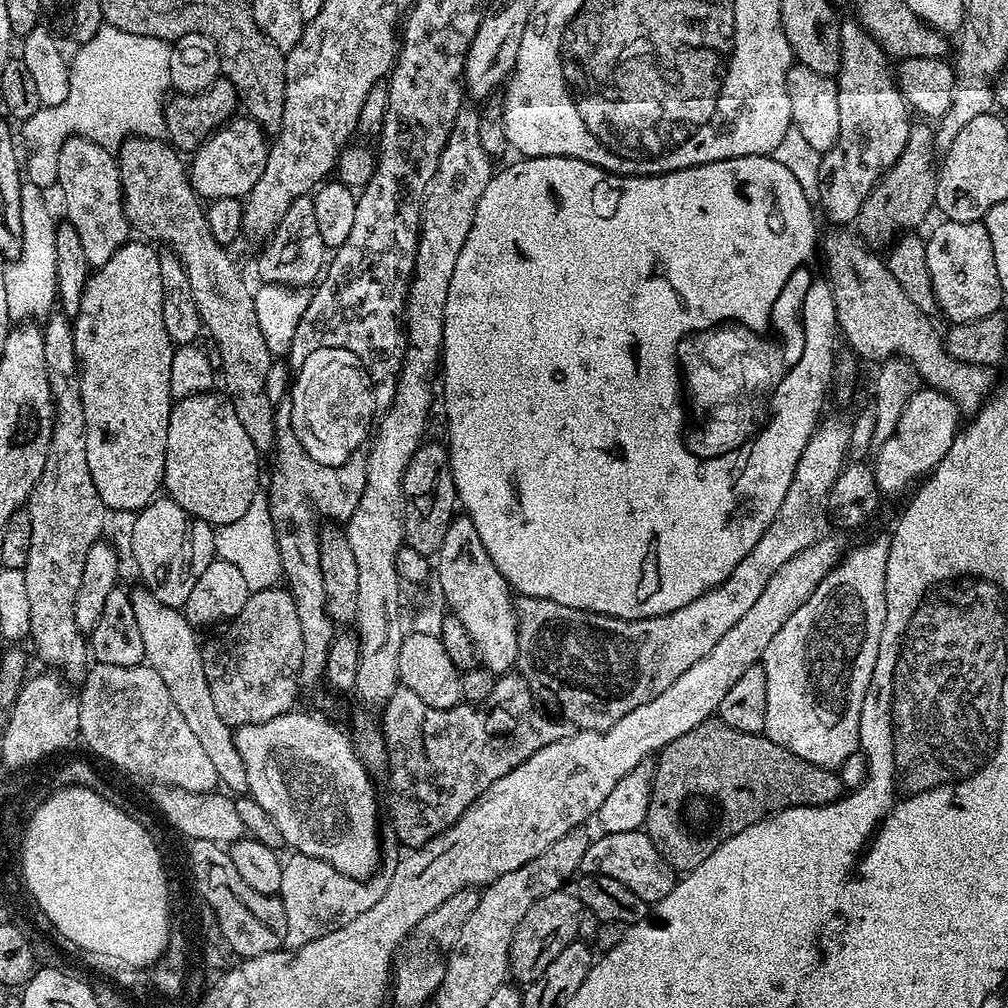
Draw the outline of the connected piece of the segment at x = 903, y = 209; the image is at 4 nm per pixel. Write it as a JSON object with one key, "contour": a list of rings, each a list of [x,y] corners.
{"contour":[[[920,123],[924,124],[912,124],[910,134],[906,138],[906,146],[902,154],[898,154],[898,162],[894,162],[894,166],[884,172],[874,190],[870,190],[866,202],[862,202],[860,215],[854,221],[855,231],[860,239],[873,249],[883,249],[891,245],[897,236],[919,229],[919,224],[936,208],[936,134],[931,123]]]}

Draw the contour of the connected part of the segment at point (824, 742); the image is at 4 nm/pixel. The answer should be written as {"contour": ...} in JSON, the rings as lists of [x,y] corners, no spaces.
{"contour":[[[887,535],[876,536],[869,544],[856,548],[852,553],[845,555],[840,563],[826,574],[818,582],[818,586],[803,602],[786,618],[782,630],[770,638],[770,646],[764,651],[763,666],[766,670],[766,722],[764,723],[763,735],[769,736],[778,746],[790,750],[790,754],[798,754],[806,762],[823,768],[839,769],[850,754],[854,754],[860,747],[860,715],[862,714],[862,702],[868,693],[868,683],[874,674],[874,662],[878,658],[878,642],[882,638],[882,626],[886,622],[886,558],[890,550],[890,539]]]}

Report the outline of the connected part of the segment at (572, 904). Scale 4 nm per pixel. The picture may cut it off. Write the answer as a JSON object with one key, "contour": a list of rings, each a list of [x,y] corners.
{"contour":[[[561,890],[538,898],[534,906],[526,910],[522,922],[518,922],[518,930],[514,930],[514,942],[508,955],[510,972],[514,980],[516,976],[517,985],[527,986],[534,983],[542,970],[546,970],[546,966],[550,966],[550,962],[554,962],[554,958],[558,958],[558,954],[562,954],[562,950],[566,950],[566,946],[577,939],[581,909],[581,902],[575,894]]]}

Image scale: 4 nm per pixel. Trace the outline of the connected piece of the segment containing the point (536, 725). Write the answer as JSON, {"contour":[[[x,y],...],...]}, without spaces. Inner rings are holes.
{"contour":[[[519,674],[501,675],[497,679],[490,698],[486,698],[482,703],[475,705],[471,702],[461,702],[455,708],[426,706],[426,702],[422,702],[422,698],[418,698],[418,694],[414,694],[414,690],[400,686],[397,687],[396,692],[384,704],[382,715],[384,715],[384,724],[382,722],[384,747],[388,753],[386,777],[388,776],[388,788],[392,791],[392,828],[396,831],[397,838],[405,844],[403,847],[408,850],[420,848],[426,842],[433,840],[438,833],[445,832],[490,785],[498,782],[498,778],[510,774],[510,770],[522,766],[522,762],[526,762],[526,758],[530,758],[538,750],[542,750],[542,746],[546,746],[550,742],[558,742],[562,738],[570,738],[578,731],[568,720],[563,718],[549,718],[545,715],[538,707],[538,701],[533,696],[530,686],[524,681],[523,676]]]}

